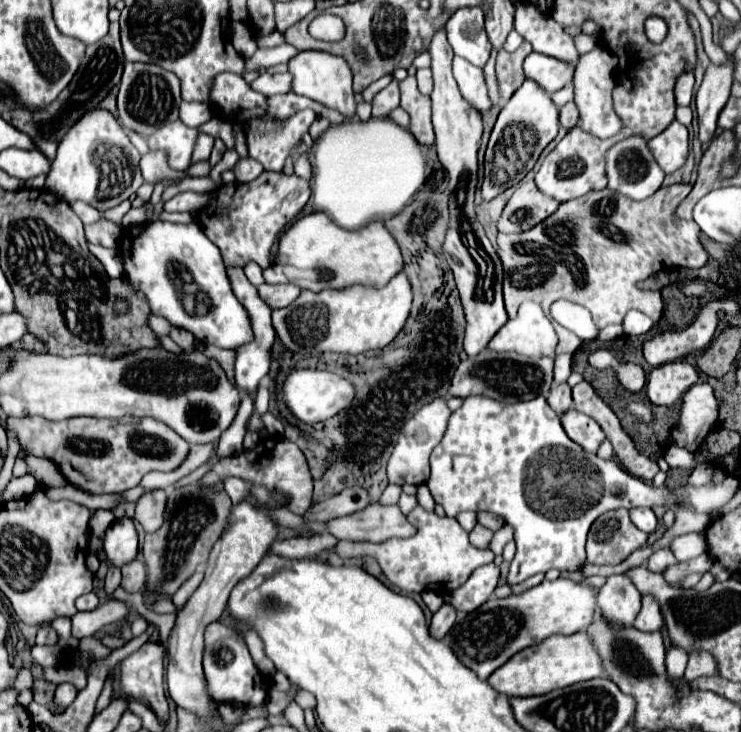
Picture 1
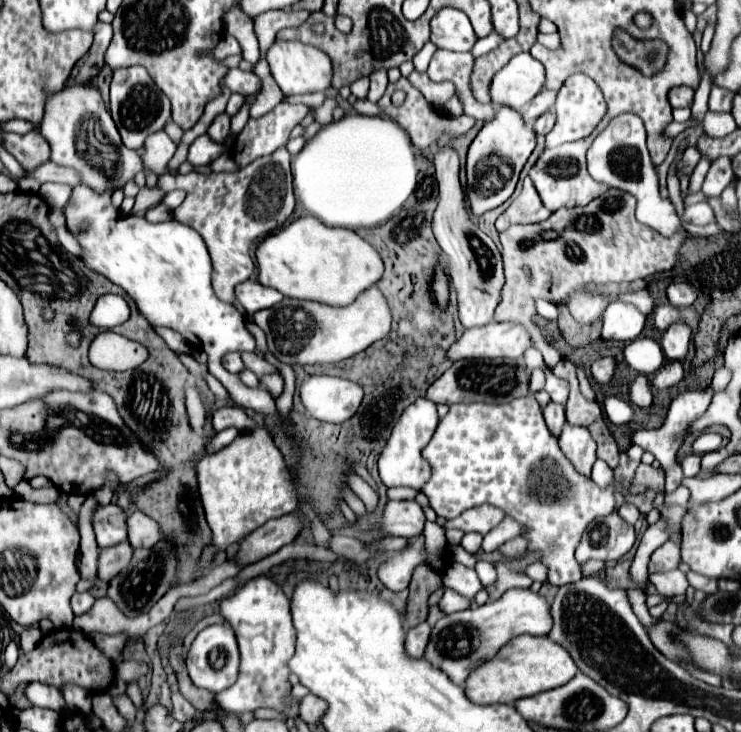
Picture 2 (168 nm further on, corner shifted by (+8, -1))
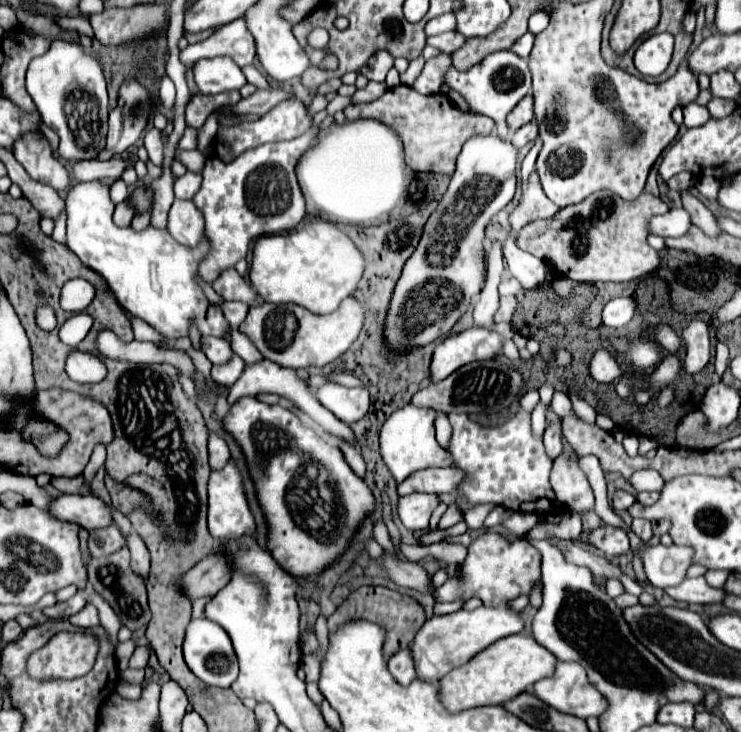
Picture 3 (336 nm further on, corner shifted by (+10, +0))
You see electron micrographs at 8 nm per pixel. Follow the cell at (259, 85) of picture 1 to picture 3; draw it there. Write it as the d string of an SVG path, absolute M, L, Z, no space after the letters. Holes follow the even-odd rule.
M227 56L195 62L193 74L195 74L197 86L201 88L203 94L239 90L241 86L247 84L241 68L237 64L233 64L233 60L229 60Z

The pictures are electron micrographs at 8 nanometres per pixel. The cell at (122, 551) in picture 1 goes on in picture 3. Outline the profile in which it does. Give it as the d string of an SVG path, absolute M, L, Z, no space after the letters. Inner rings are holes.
M63 494L53 500L53 508L49 508L49 512L55 514L59 520L79 524L85 530L115 526L111 506L93 494Z

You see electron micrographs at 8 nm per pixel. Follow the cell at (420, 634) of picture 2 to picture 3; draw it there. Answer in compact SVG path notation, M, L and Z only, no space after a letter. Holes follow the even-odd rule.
M411 646L395 652L389 658L389 672L399 684L409 684L415 678L415 662L411 656Z

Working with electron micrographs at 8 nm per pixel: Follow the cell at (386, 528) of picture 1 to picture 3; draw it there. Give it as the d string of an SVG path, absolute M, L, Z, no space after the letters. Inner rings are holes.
M409 494L399 498L399 518L407 530L425 530L429 528L429 516L439 504L437 496L429 494Z

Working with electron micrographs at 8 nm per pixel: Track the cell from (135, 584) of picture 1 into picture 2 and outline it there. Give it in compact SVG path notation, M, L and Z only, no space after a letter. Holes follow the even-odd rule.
M121 541L121 545L113 545L113 549L99 551L99 569L97 569L97 583L93 587L95 595L103 595L111 577L115 577L123 567L129 565L133 549L129 541Z

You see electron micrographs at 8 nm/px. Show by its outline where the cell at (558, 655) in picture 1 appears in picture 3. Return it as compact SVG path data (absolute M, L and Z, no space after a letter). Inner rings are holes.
M507 636L505 640L493 644L493 648L485 648L485 652L479 652L473 660L469 660L469 664L465 664L465 668L455 668L453 672L449 672L449 676L445 676L445 680L439 682L443 704L451 712L505 704L515 696L529 692L535 682L553 676L557 662L559 660L531 636Z

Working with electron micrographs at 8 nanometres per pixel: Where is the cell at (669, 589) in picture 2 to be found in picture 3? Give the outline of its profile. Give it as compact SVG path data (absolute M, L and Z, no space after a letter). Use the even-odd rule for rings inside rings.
M703 576L685 580L673 588L665 588L665 592L677 602L687 602L687 604L713 604L723 600L723 590L711 588Z

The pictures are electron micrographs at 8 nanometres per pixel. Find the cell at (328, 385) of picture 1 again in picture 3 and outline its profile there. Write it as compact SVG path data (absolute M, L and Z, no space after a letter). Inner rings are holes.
M329 382L317 388L315 396L321 404L325 404L329 412L333 412L345 424L361 420L371 406L367 388L345 388L341 384Z

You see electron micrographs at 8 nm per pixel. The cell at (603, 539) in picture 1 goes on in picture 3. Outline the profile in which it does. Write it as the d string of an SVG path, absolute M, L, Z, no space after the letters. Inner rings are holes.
M601 526L597 530L593 530L587 538L587 542L597 548L601 554L605 554L607 558L615 558L621 556L629 550L629 538L627 532L623 528L615 528L615 526Z

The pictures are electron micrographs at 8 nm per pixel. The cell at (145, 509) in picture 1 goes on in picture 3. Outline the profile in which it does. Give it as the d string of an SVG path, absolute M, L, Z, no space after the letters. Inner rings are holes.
M137 532L127 534L127 548L131 550L133 570L139 576L145 576L147 578L147 574L149 574L149 550L147 550L145 542L141 540L141 536Z

